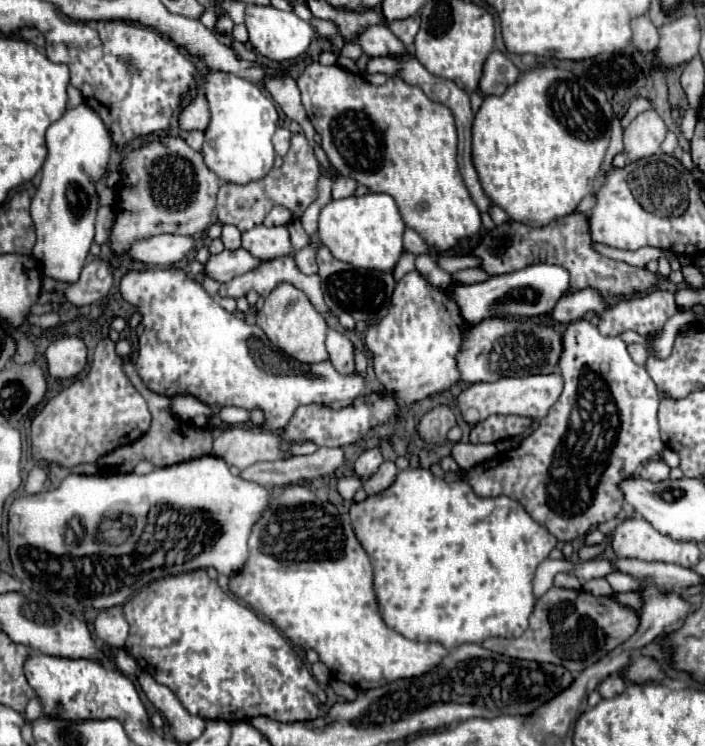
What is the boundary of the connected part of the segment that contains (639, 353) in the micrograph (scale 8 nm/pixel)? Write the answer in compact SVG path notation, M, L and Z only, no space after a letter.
M631 343L631 345L629 345L629 353L631 353L631 359L633 359L637 365L645 365L645 363L647 363L647 349L645 349L645 345Z

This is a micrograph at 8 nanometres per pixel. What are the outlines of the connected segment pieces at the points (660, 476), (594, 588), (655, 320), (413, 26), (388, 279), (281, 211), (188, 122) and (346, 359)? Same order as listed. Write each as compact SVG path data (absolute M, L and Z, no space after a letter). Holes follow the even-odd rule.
M657 459L657 461L649 461L645 463L641 469L639 469L639 475L643 479L649 479L649 481L663 481L669 477L669 467L665 461Z
M591 579L591 581L587 581L583 585L583 589L589 591L589 593L593 593L593 595L613 595L611 585L605 579Z
M655 289L647 295L619 301L599 315L601 335L621 335L635 331L641 337L657 337L663 333L663 325L673 317L673 297L669 291Z
M413 15L413 17L401 19L401 21L391 21L387 27L393 31L393 35L401 43L407 43L407 47L413 47L413 39L415 39L415 35L419 31L419 21L421 21L421 17Z
M319 247L317 251L317 265L319 265L319 277L323 281L323 295L325 303L331 311L337 315L347 311L355 317L355 321L365 321L365 323L377 323L387 315L387 307L391 303L391 295L395 289L395 281L391 273L383 271L367 271L367 269L357 269L351 267L343 261L337 261L327 247ZM373 313L373 317L371 317Z
M277 205L277 207L273 207L271 213L265 217L263 225L267 225L267 227L279 227L279 225L287 225L291 219L293 219L291 213L289 213L285 207L279 207L279 205Z
M197 95L179 115L179 125L185 131L207 131L209 121L211 121L211 111L203 95Z
M329 329L325 347L327 347L327 353L329 353L329 361L333 363L333 367L339 373L353 373L355 371L353 343L343 333L339 333L335 329Z

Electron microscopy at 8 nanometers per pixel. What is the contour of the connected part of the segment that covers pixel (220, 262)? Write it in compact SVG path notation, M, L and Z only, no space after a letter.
M237 249L237 251L223 251L219 255L211 255L205 267L205 273L215 277L219 283L231 281L235 275L243 275L255 267L259 267L263 259L255 259L247 249Z

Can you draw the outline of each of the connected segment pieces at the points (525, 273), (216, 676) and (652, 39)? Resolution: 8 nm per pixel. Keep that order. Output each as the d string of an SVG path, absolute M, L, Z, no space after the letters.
M529 265L523 271L515 271L511 275L499 275L499 277L489 277L487 281L481 283L471 283L471 285L461 285L461 283L451 283L447 291L451 291L451 299L459 303L459 313L467 323L479 325L485 319L491 317L537 317L543 313L549 313L555 303L563 297L563 293L569 287L569 273L559 267L559 265Z
M205 569L157 579L129 599L123 609L129 623L127 653L135 657L137 665L157 683L167 685L191 715L223 719L227 723L257 715L267 715L281 723L311 721L319 717L325 693L319 689L315 689L315 693L309 691L311 677L301 681L301 657L271 623L265 623L249 607L229 597L217 581L207 577Z
M647 15L635 17L631 21L631 29L633 29L633 45L647 53L647 51L655 51L659 35L657 35L657 27L651 23L651 19Z

